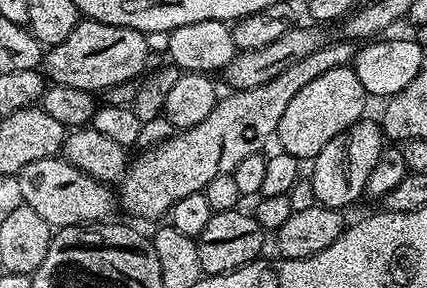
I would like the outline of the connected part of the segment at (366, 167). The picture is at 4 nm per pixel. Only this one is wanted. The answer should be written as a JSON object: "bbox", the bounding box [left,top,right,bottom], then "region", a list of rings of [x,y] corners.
{"bbox":[309,120,385,211],"region":[[[367,120],[354,121],[348,129],[341,131],[341,135],[329,139],[329,143],[325,143],[325,147],[321,147],[319,154],[310,162],[309,180],[318,204],[343,211],[346,205],[364,196],[369,175],[377,159],[381,159],[381,151],[385,147],[382,124],[378,120]]]}

